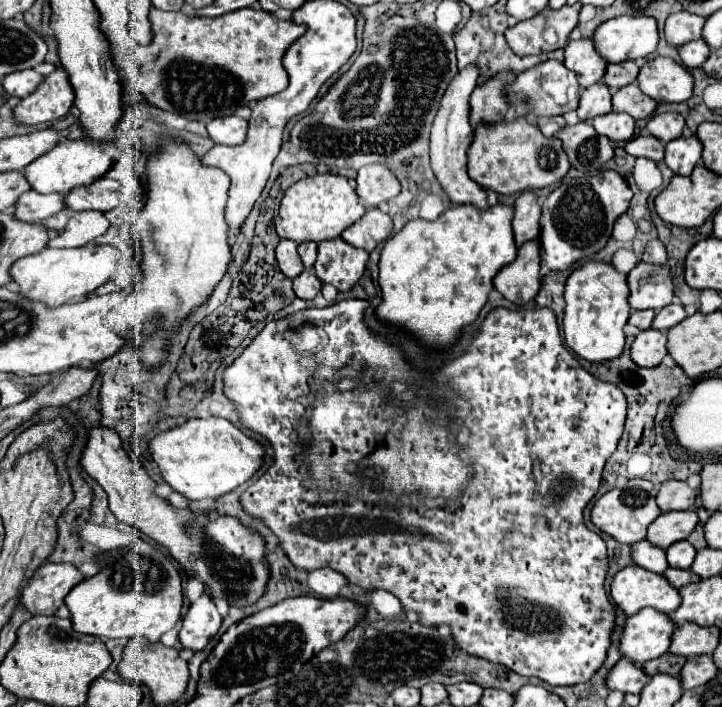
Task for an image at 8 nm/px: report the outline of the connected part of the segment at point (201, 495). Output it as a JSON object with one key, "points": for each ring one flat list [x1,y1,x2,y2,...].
{"points":[[225,418,187,420,183,426,157,434,149,440,149,456,159,466,163,480,189,500,215,500,247,482,263,464,265,448,245,436]]}

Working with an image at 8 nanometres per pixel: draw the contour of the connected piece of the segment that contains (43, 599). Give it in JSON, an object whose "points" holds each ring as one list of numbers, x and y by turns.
{"points":[[43,564,23,586,19,604,33,616,53,616,69,590,83,580,73,564]]}

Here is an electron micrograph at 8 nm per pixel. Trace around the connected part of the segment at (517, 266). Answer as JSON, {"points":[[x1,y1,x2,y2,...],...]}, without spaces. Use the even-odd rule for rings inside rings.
{"points":[[537,240,525,242,519,248,517,260,505,266,493,280,493,286,517,306,525,306,539,292,541,286,539,250,541,246]]}

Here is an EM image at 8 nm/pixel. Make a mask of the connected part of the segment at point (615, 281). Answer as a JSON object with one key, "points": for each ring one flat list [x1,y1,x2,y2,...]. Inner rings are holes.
{"points":[[587,260,577,266,565,284,565,318,563,318,563,334,567,346,589,362,613,360,623,352,625,334,623,328,631,314,631,306,627,306,627,274,615,270,613,264]]}

